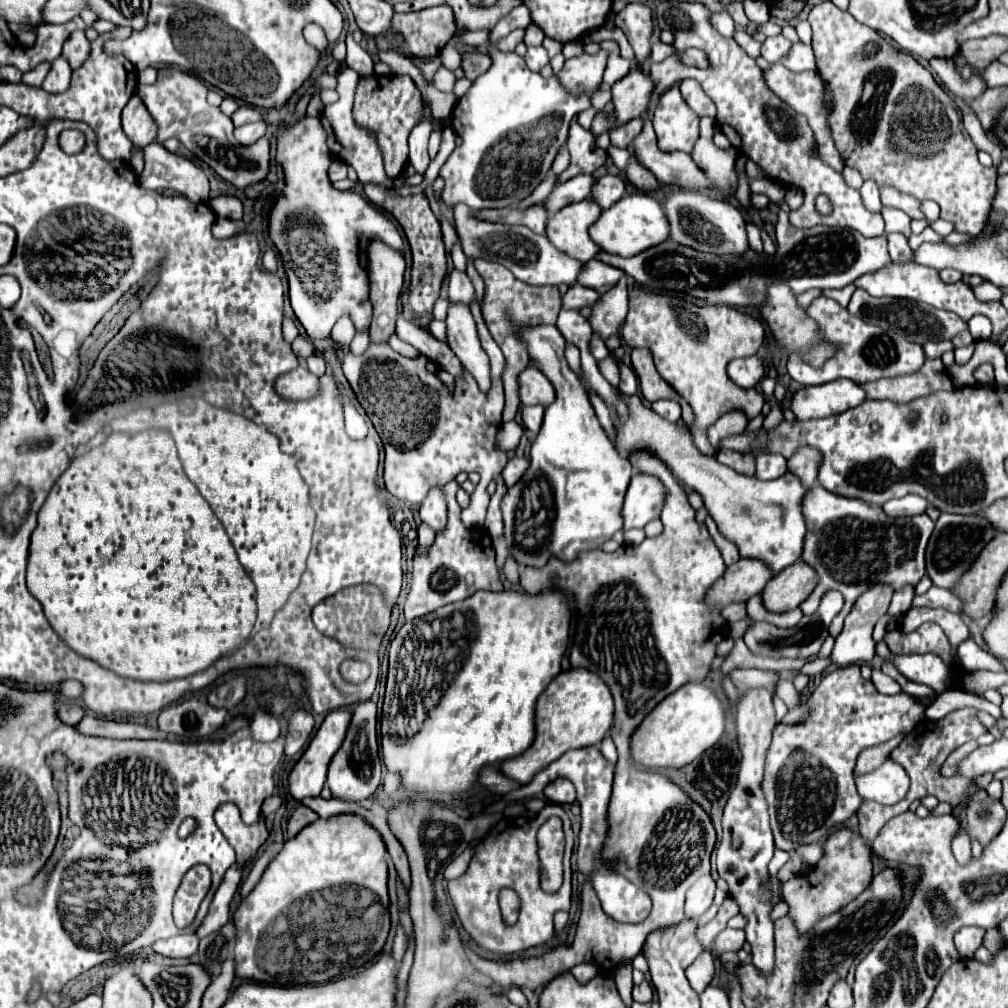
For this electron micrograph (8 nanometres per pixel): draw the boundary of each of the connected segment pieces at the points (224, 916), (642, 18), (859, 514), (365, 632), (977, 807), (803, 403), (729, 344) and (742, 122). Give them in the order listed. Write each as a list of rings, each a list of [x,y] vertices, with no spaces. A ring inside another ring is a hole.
[[[232,865],[232,867],[226,871],[226,875],[224,875],[224,879],[222,879],[222,883],[220,883],[220,887],[218,887],[218,891],[216,891],[212,903],[210,903],[208,915],[204,917],[202,925],[200,925],[198,931],[196,931],[196,935],[198,935],[200,939],[206,937],[208,933],[214,933],[214,931],[220,929],[224,923],[228,923],[228,919],[230,919],[230,913],[228,913],[230,901],[232,901],[232,897],[234,897],[234,893],[236,893],[240,881],[242,881],[242,867]]]
[[[626,5],[616,13],[614,23],[624,31],[630,45],[634,47],[636,61],[642,65],[650,55],[650,35],[652,35],[652,9],[646,5]]]
[[[814,485],[804,499],[804,517],[808,521],[808,537],[804,541],[802,559],[816,569],[820,583],[800,609],[804,615],[812,615],[828,591],[840,591],[844,595],[844,607],[830,625],[830,633],[834,637],[842,631],[846,615],[864,591],[878,583],[890,585],[894,591],[904,585],[916,587],[926,575],[924,549],[934,529],[934,521],[928,515],[890,517],[880,505],[828,493],[824,487]]]
[[[354,585],[338,591],[330,599],[320,601],[312,609],[312,621],[316,629],[328,637],[338,639],[346,647],[358,647],[358,649],[378,649],[380,639],[388,629],[390,623],[390,609],[382,603],[382,595],[372,585]],[[374,631],[380,631],[380,635],[372,635]]]
[[[984,791],[976,793],[966,813],[962,813],[962,825],[968,829],[970,837],[976,837],[982,845],[986,845],[1002,829],[1004,821],[1006,809]]]
[[[836,379],[824,385],[802,387],[792,397],[792,411],[798,419],[826,417],[844,413],[866,401],[866,391],[848,379]]]
[[[634,287],[630,291],[628,315],[622,325],[622,339],[630,347],[648,347],[654,355],[658,373],[672,385],[672,389],[686,399],[692,407],[692,441],[704,455],[714,455],[706,439],[708,427],[726,411],[742,409],[748,419],[754,419],[764,405],[764,395],[756,389],[742,389],[734,385],[726,373],[726,365],[732,357],[756,355],[764,341],[764,329],[752,315],[740,313],[726,305],[700,307],[694,303],[682,303],[678,297],[664,297]]]
[[[658,1],[654,3],[654,17],[660,29],[672,29],[674,47],[684,51],[688,47],[698,47],[706,51],[710,67],[696,69],[684,67],[676,55],[664,59],[662,63],[652,63],[650,73],[656,79],[656,95],[668,91],[674,83],[684,79],[696,79],[704,93],[716,105],[716,121],[720,131],[728,137],[732,147],[746,157],[750,157],[762,171],[764,179],[770,179],[782,187],[800,187],[804,191],[804,205],[790,213],[790,221],[800,227],[812,225],[840,225],[860,231],[864,237],[876,237],[884,233],[884,219],[864,207],[858,189],[850,187],[842,173],[834,171],[816,155],[816,139],[806,117],[796,113],[788,103],[784,103],[764,81],[762,69],[756,61],[734,41],[722,37],[710,23],[710,9],[702,3],[680,3],[680,1]],[[824,193],[830,197],[832,213],[820,215],[816,209],[816,197]]]

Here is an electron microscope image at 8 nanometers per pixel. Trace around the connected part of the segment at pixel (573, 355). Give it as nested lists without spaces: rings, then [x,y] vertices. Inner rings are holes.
[[[566,343],[564,354],[569,367],[579,376],[581,373],[581,369],[580,353],[578,348],[571,343]]]

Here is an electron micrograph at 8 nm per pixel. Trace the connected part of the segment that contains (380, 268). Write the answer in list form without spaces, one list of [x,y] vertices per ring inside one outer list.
[[[372,239],[368,247],[368,275],[370,275],[370,301],[374,307],[374,317],[370,325],[370,339],[374,343],[386,343],[388,337],[394,333],[396,313],[400,307],[400,291],[404,283],[404,257],[386,245],[380,239]]]

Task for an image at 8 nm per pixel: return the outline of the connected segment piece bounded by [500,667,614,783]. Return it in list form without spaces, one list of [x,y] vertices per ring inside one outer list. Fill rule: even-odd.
[[[572,667],[562,671],[548,685],[546,693],[540,695],[536,703],[536,739],[532,747],[514,759],[508,759],[500,765],[500,771],[518,781],[530,783],[536,773],[546,769],[552,761],[560,759],[570,749],[580,749],[588,745],[598,745],[608,735],[614,717],[614,699],[608,691],[608,685],[592,671],[582,667]]]

